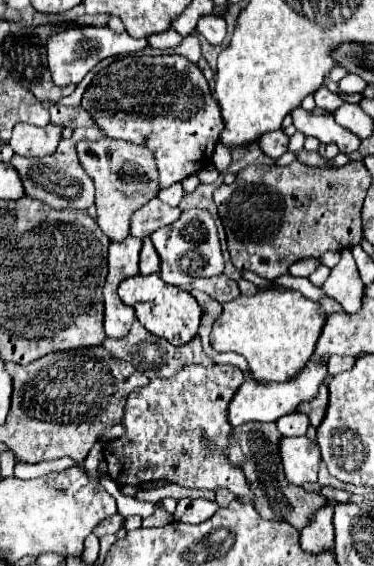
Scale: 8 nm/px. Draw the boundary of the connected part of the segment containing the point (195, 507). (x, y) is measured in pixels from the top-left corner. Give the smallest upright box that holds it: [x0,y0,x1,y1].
[173,499,219,523]

